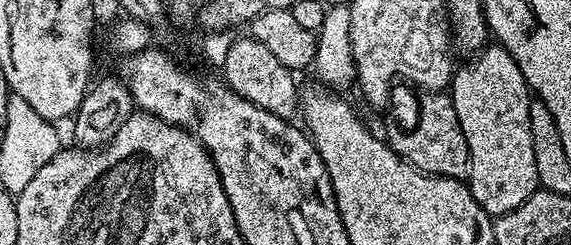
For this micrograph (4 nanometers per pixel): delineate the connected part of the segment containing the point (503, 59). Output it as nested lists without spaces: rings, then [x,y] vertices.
[[[487,45],[471,59],[474,59],[471,63],[466,63],[463,67],[459,66],[455,70],[448,94],[456,105],[456,121],[460,121],[460,129],[464,129],[464,141],[468,141],[470,192],[487,215],[497,217],[516,209],[539,190],[536,177],[536,153],[532,149],[532,129],[528,117],[532,92],[526,86],[524,73],[520,73],[520,65],[516,65],[516,61],[501,45]]]

